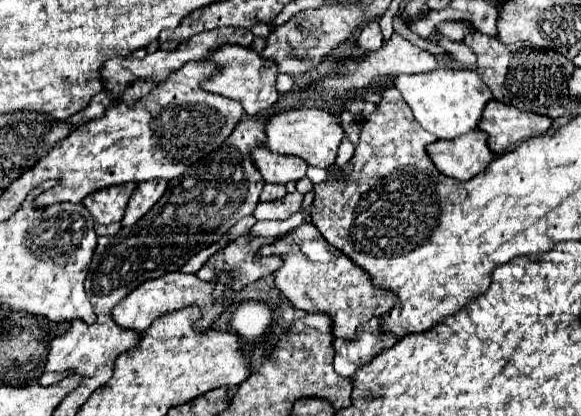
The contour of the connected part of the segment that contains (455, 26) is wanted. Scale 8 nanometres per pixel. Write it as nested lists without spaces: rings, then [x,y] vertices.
[[[441,23],[439,33],[451,41],[463,41],[463,37],[471,33],[471,29],[465,23]]]

